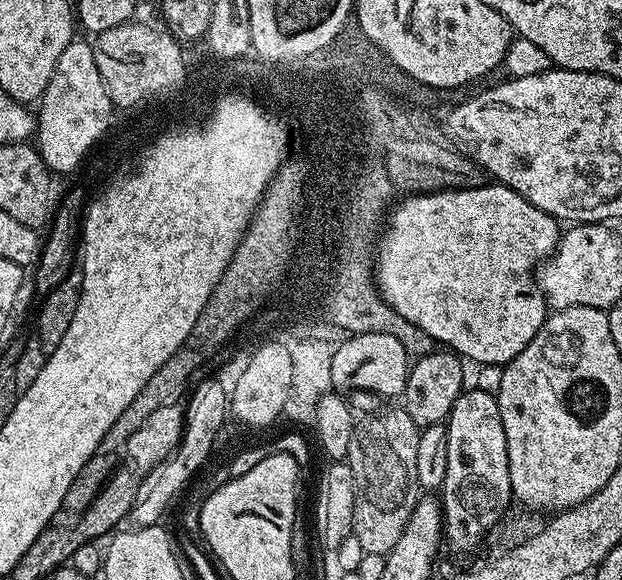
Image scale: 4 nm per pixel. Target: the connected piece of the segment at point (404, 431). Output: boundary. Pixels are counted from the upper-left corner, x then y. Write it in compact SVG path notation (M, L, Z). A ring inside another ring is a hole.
M396 406L393 412L380 412L369 420L364 420L355 425L350 438L350 450L346 462L354 474L356 483L356 501L354 502L354 522L352 535L362 542L364 553L380 554L387 556L394 550L395 543L402 537L406 530L408 519L415 509L417 501L421 499L422 489L418 482L418 438L420 428L406 414L403 407Z

